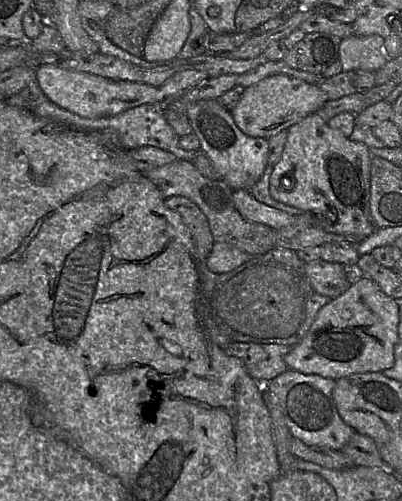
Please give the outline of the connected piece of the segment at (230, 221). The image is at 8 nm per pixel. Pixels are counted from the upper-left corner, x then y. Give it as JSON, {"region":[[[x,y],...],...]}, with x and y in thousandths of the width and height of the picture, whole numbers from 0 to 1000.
{"region":[[[435,319],[356,347],[391,371],[408,399],[428,391],[455,391],[485,405],[517,437],[532,483],[567,485],[629,513],[684,495],[684,459],[607,437],[582,411],[582,379],[552,357],[510,355],[473,321]]]}

